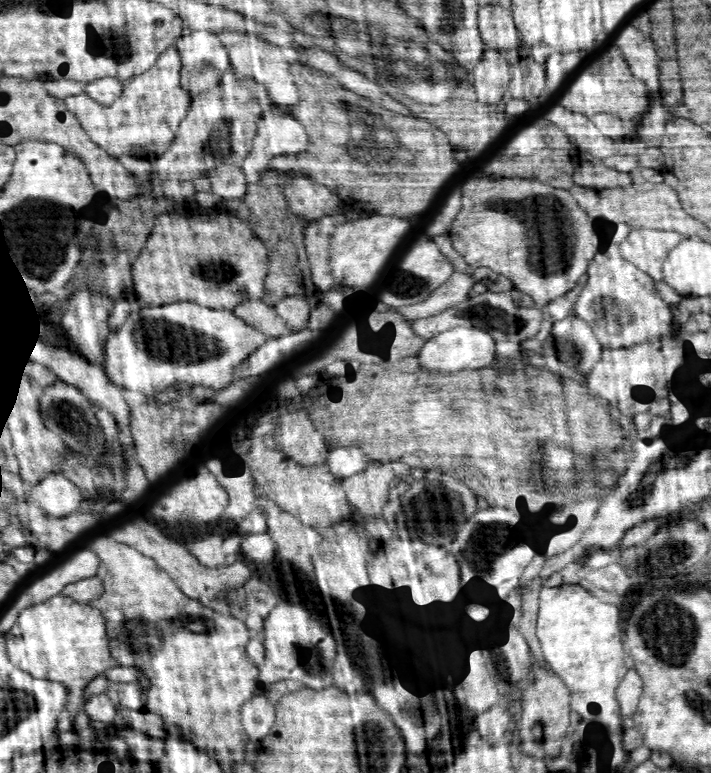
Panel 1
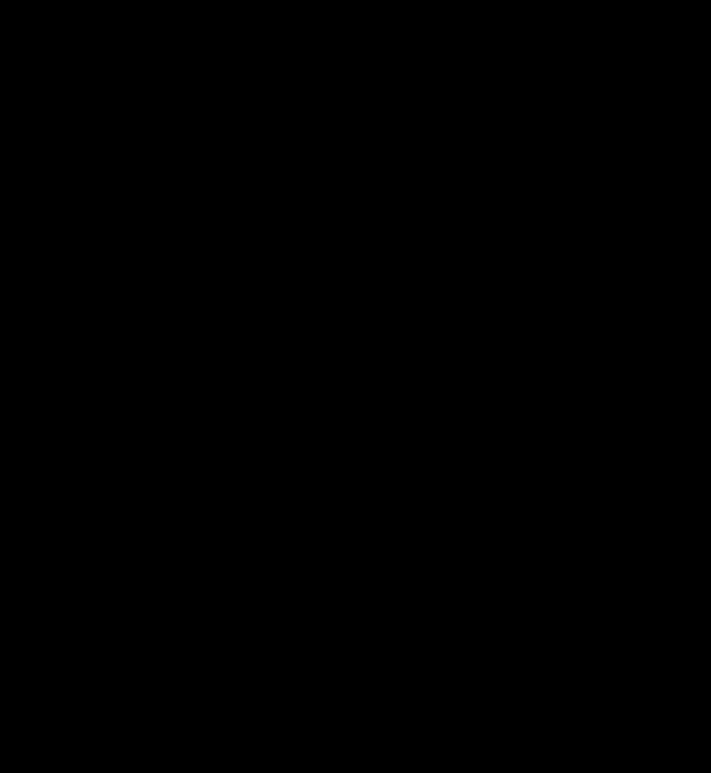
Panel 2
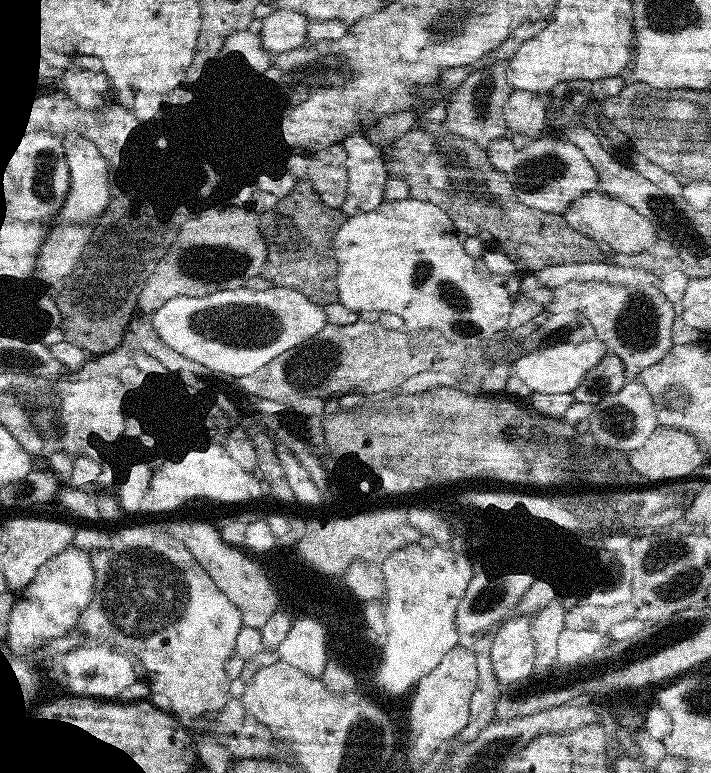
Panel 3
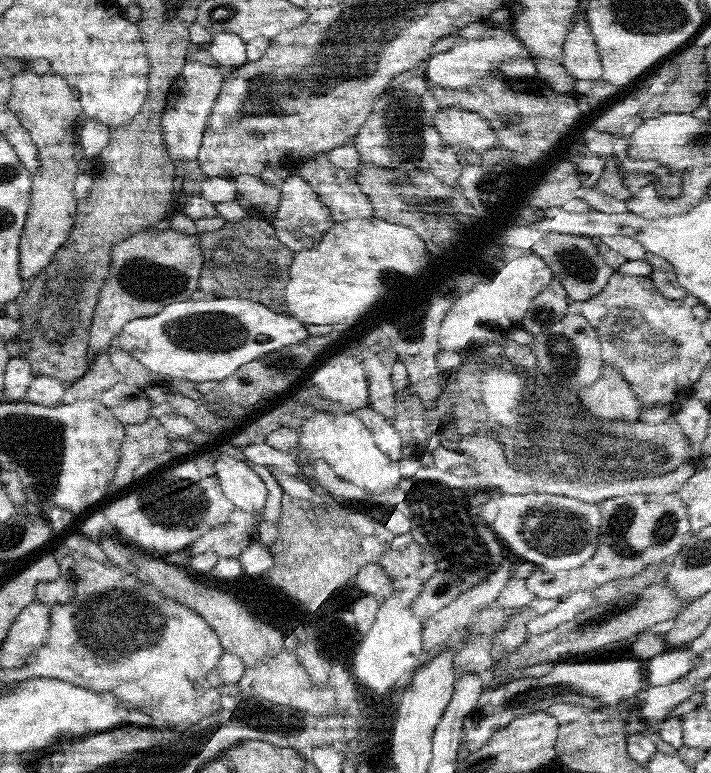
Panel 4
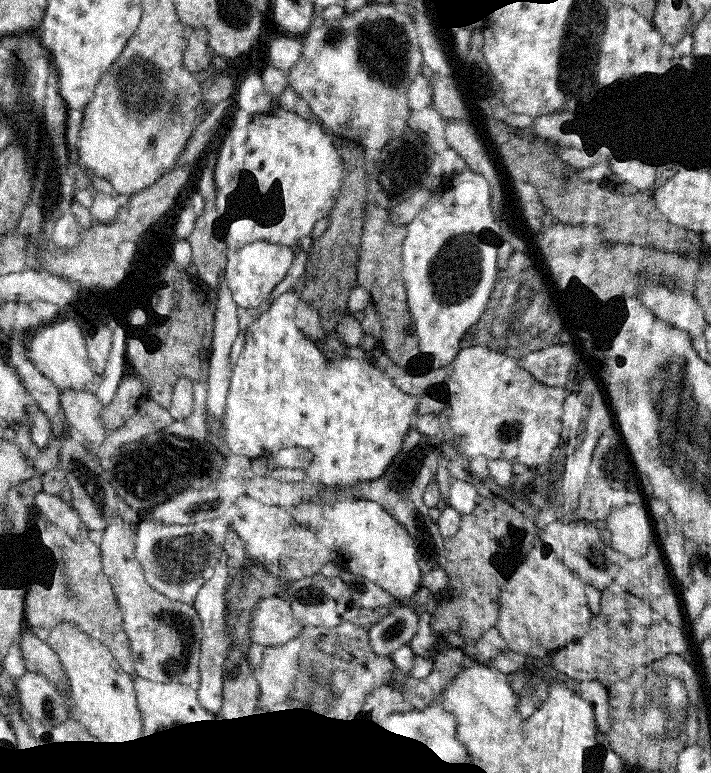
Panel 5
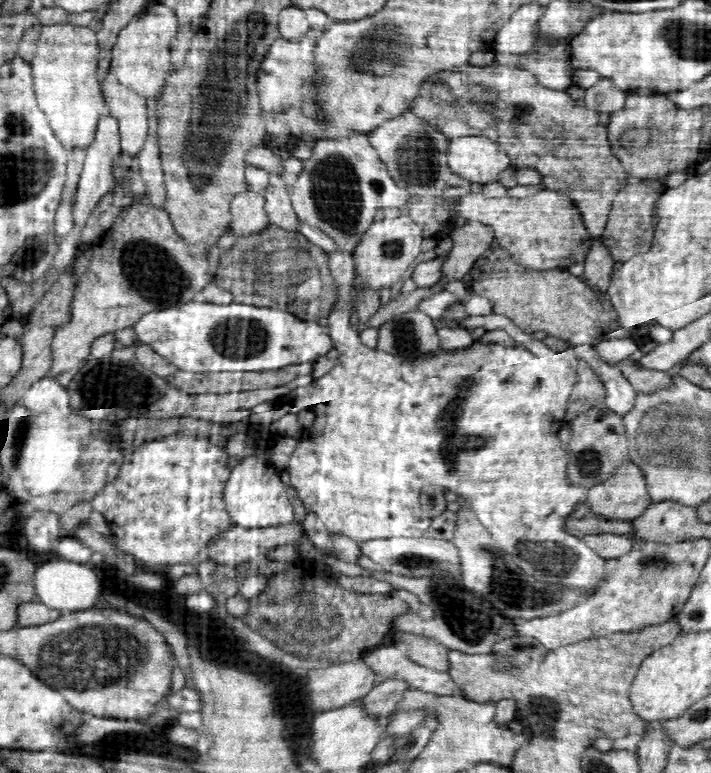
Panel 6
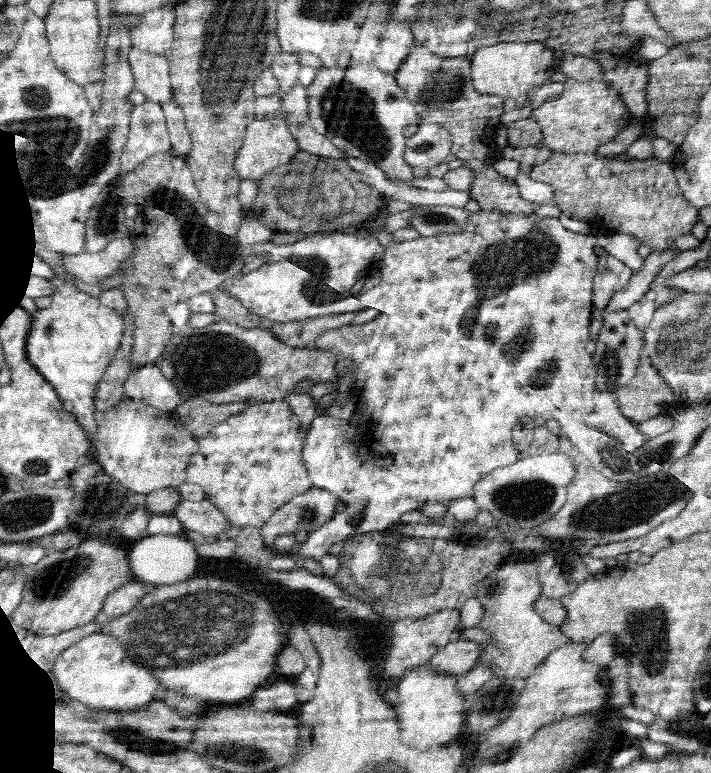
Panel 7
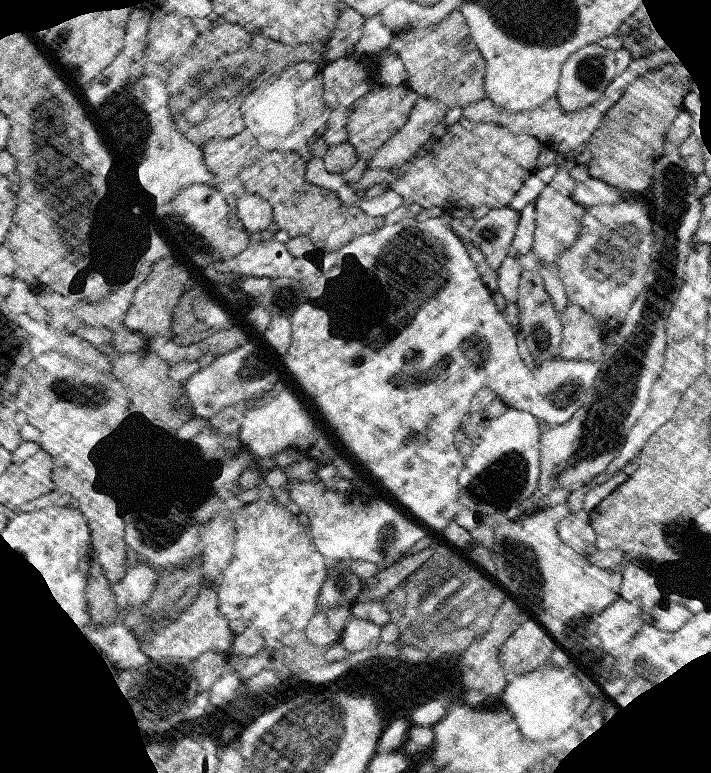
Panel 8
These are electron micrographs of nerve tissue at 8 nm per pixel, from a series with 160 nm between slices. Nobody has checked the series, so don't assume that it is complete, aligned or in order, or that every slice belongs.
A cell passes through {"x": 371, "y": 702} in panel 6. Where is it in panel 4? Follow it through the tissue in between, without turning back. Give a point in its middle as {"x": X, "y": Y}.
{"x": 436, "y": 631}

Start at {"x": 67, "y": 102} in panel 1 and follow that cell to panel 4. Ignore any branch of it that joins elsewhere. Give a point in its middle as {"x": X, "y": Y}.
{"x": 190, "y": 99}

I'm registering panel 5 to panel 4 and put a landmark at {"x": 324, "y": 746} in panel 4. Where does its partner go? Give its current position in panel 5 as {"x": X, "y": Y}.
{"x": 2, "y": 286}

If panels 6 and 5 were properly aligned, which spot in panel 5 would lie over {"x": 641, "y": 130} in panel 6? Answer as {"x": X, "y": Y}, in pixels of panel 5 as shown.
{"x": 663, "y": 701}

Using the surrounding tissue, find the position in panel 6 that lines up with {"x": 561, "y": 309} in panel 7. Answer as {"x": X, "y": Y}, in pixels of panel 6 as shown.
{"x": 529, "y": 418}

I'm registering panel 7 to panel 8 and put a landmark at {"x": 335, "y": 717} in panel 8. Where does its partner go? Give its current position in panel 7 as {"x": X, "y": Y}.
{"x": 236, "y": 623}

